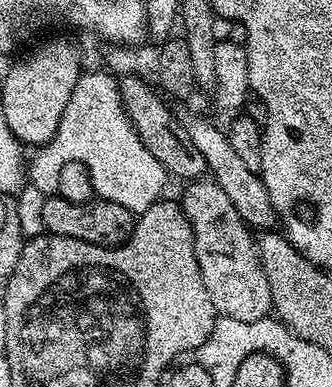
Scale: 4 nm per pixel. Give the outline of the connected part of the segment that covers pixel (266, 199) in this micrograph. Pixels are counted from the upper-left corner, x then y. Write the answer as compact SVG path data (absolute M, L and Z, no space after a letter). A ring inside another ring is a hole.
M203 116L189 117L185 120L185 127L191 145L195 147L196 152L205 154L205 162L210 175L215 183L221 186L221 190L229 194L229 202L237 206L237 214L241 214L243 221L255 230L274 229L277 224L275 207L268 188L263 184L263 177L259 172L249 170L249 166L245 166L244 160L234 152L233 146L229 146L226 131L222 127L218 128L217 125L210 124Z

